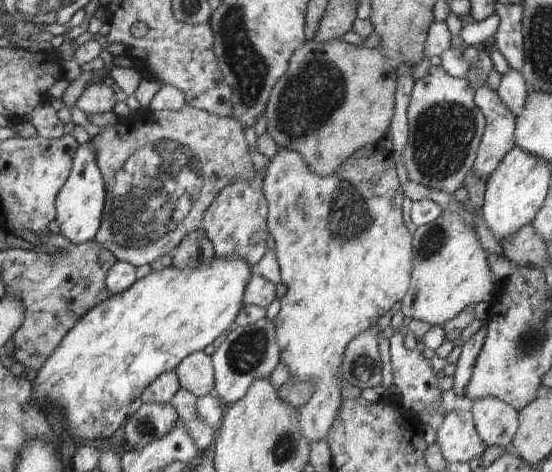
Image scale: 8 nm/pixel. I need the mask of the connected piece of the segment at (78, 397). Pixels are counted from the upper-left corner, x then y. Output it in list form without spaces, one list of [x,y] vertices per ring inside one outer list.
[[[215,255],[209,264],[195,268],[180,269],[171,265],[150,272],[126,291],[111,294],[78,320],[37,372],[32,384],[35,404],[38,407],[38,398],[49,397],[46,403],[54,402],[62,407],[71,435],[77,439],[108,439],[131,413],[130,404],[141,397],[159,375],[175,370],[187,355],[202,351],[228,331],[242,307],[245,287],[255,273],[253,268],[244,258]]]

